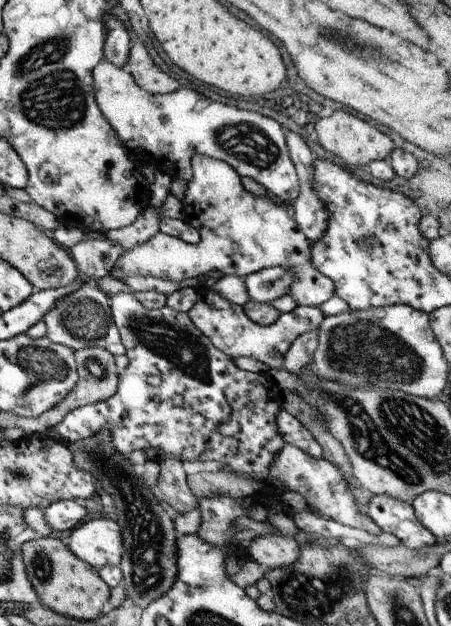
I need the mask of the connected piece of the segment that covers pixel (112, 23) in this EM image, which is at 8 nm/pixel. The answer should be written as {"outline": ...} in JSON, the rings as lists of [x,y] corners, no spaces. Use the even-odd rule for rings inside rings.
{"outline":[[[113,16],[104,17],[106,34],[102,48],[102,56],[109,64],[122,67],[127,60],[130,40],[123,23]]]}

